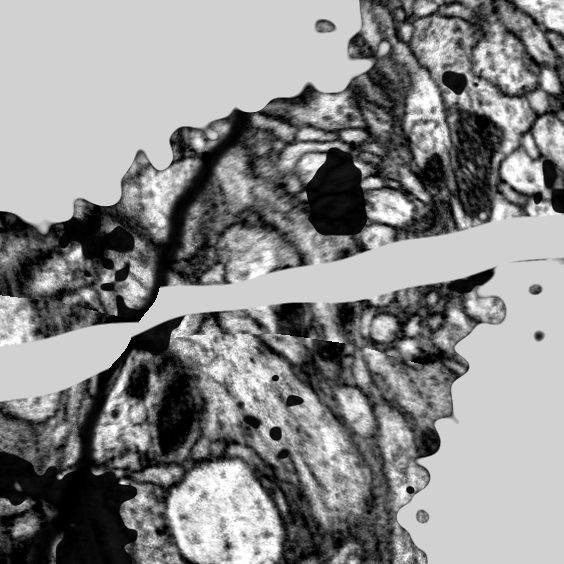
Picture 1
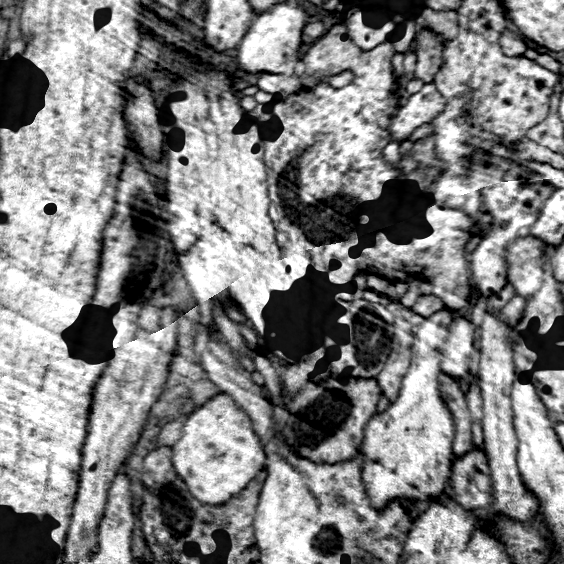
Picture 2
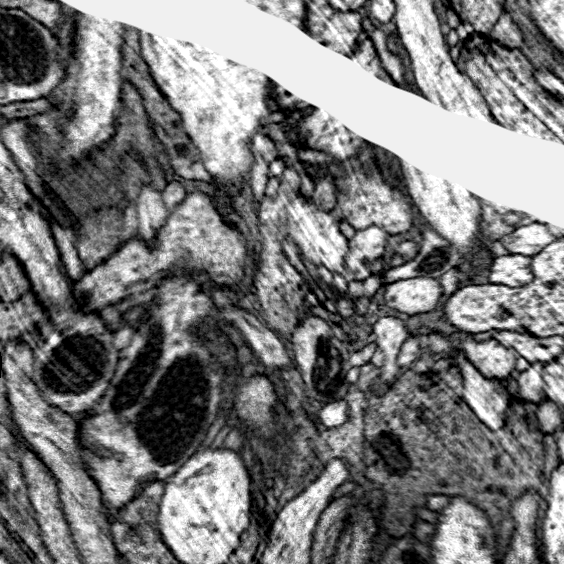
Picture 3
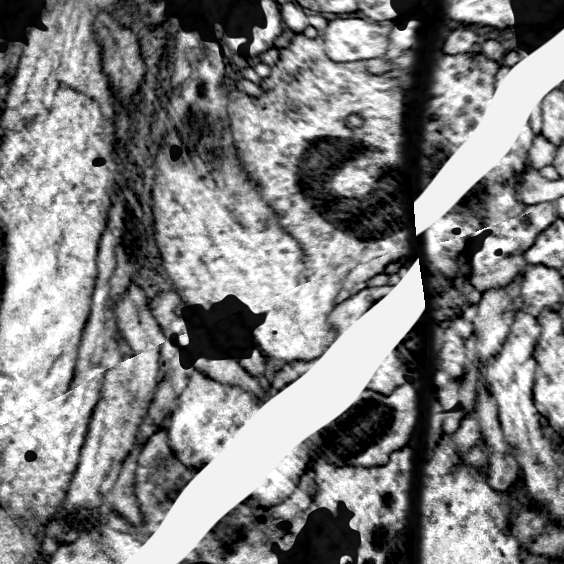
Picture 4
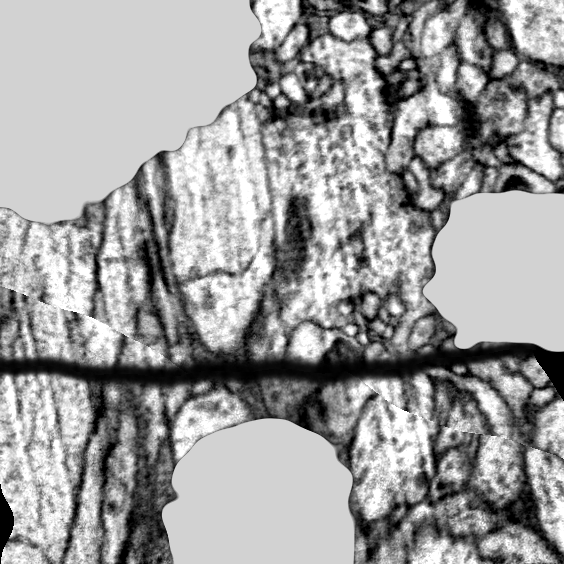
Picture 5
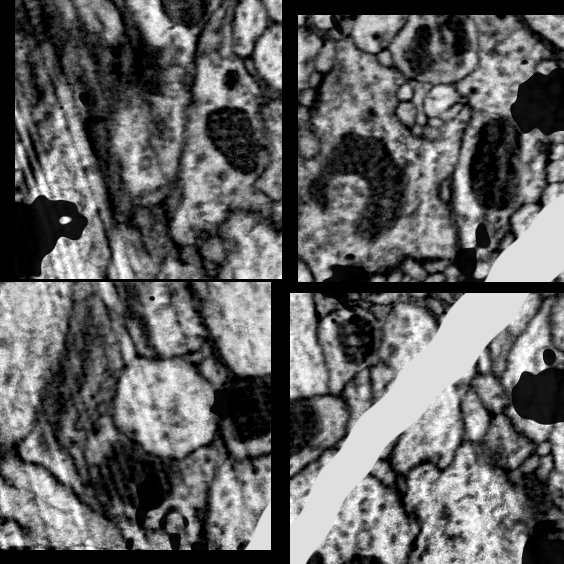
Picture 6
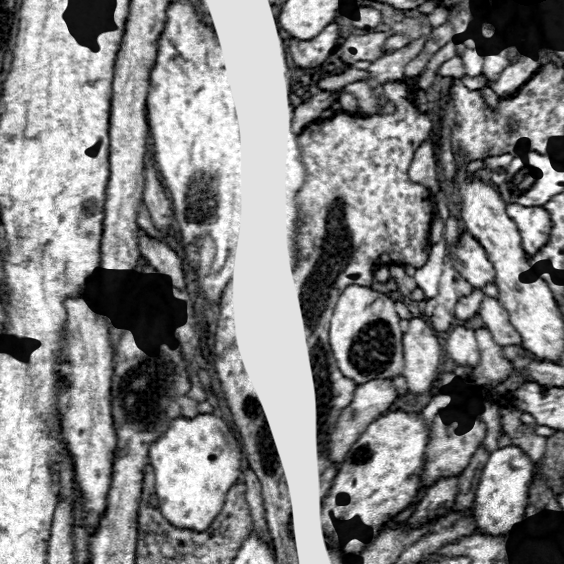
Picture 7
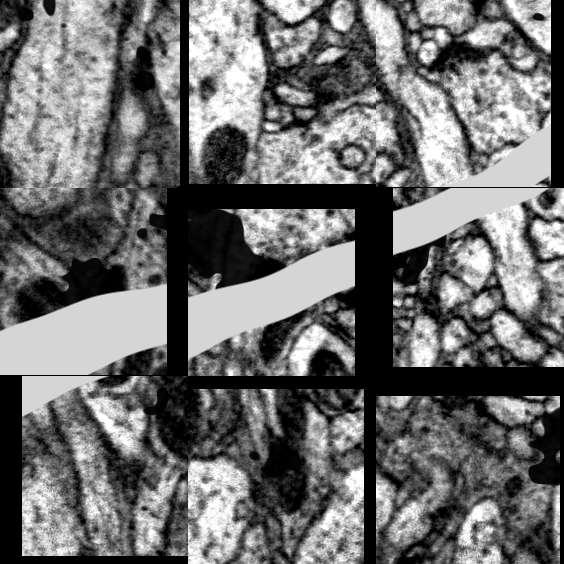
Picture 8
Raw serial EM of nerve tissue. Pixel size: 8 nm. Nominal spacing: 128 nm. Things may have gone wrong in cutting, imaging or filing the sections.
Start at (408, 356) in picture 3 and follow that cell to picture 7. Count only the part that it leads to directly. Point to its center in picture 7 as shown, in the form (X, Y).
(463, 348)

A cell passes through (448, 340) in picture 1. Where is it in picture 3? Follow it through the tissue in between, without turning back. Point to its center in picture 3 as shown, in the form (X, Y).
(534, 349)

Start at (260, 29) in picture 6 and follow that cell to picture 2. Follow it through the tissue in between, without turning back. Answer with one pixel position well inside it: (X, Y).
(228, 17)

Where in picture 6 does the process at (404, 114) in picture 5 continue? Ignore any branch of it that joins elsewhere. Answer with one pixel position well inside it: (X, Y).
(441, 98)

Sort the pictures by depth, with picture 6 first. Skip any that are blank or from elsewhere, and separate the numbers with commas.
6, 4, 2, 5, 7, 8, 3, 1

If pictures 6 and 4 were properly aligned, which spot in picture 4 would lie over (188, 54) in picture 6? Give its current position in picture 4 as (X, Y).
(163, 37)

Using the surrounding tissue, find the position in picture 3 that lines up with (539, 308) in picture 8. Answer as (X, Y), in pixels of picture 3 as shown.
(498, 319)

